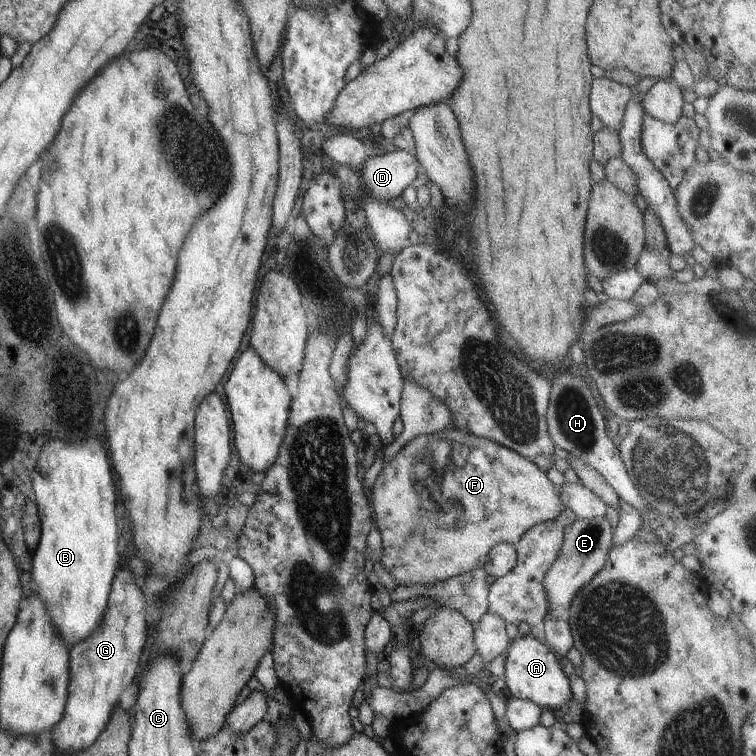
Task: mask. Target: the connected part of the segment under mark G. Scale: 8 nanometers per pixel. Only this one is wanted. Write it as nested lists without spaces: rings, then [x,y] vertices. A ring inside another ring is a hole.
[[[127,568],[115,572],[103,614],[89,635],[68,650],[69,680],[61,720],[50,730],[59,750],[78,751],[90,745],[109,720],[119,694],[133,680],[145,644],[145,598]]]

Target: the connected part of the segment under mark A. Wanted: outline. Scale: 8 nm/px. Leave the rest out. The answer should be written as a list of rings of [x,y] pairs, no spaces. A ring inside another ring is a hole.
[[[531,635],[510,641],[503,658],[505,658],[503,679],[511,696],[529,699],[542,710],[551,711],[563,706],[571,697],[569,679],[562,671],[558,658],[551,649]]]

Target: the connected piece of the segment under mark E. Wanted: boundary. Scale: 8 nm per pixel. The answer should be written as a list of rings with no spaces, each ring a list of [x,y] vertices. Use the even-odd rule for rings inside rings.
[[[605,516],[595,518],[577,517],[564,530],[564,539],[559,547],[557,558],[544,574],[542,585],[548,600],[548,612],[557,606],[568,608],[575,592],[579,590],[604,565],[607,551],[612,546],[611,524]]]

